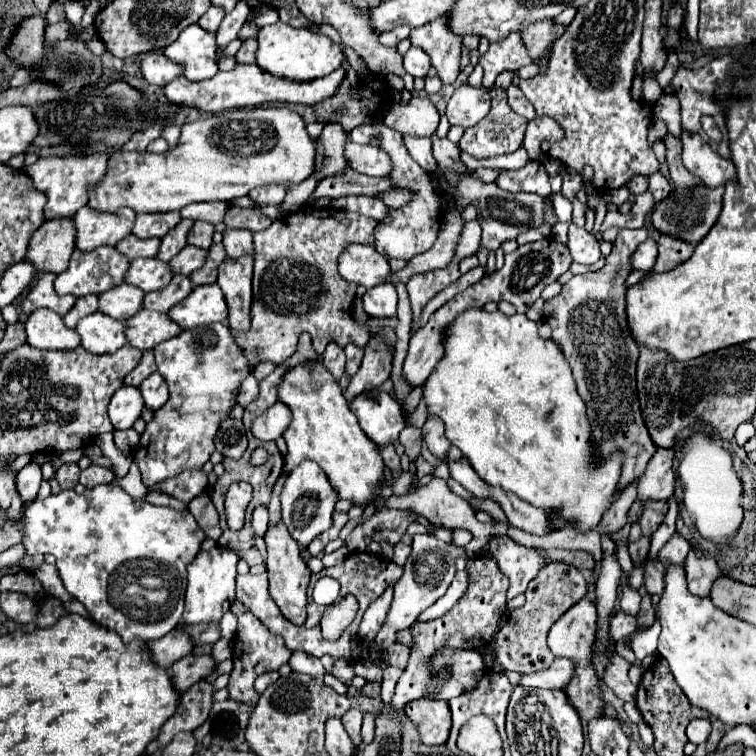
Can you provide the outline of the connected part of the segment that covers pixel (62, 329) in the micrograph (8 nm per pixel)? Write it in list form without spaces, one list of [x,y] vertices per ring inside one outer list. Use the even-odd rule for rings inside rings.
[[[45,308],[29,314],[25,322],[25,334],[27,344],[41,350],[73,350],[81,342],[77,332],[69,330],[59,314],[53,314]]]

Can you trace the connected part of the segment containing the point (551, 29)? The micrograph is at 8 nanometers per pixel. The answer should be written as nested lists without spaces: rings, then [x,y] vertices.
[[[541,20],[525,26],[521,30],[521,40],[533,58],[533,64],[539,64],[539,72],[547,72],[547,60],[553,52],[553,44],[557,38],[561,38],[565,32],[563,24],[555,24],[553,20]]]

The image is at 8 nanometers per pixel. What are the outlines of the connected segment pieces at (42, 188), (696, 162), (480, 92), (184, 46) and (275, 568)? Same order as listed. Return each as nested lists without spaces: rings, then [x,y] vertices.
[[[71,154],[71,156],[47,156],[39,158],[25,172],[33,182],[33,188],[47,196],[47,204],[43,208],[45,220],[53,218],[73,218],[79,208],[87,204],[87,184],[97,184],[107,170],[109,154]]]
[[[683,130],[681,144],[683,166],[695,176],[699,176],[705,186],[723,186],[727,180],[735,178],[735,164],[727,158],[721,158],[709,144],[703,142],[699,134]]]
[[[463,84],[453,92],[445,114],[451,126],[469,128],[481,122],[489,114],[489,108],[491,108],[491,94],[487,88]]]
[[[193,24],[185,28],[179,38],[169,44],[163,54],[175,62],[181,64],[183,76],[187,80],[205,80],[217,74],[217,44],[215,44],[215,34],[203,30],[199,24]]]
[[[279,522],[277,526],[269,528],[265,534],[265,544],[267,544],[267,574],[269,574],[269,594],[275,600],[275,604],[279,606],[281,614],[301,626],[307,618],[305,606],[307,606],[307,586],[309,586],[309,578],[311,578],[311,570],[307,566],[307,562],[301,558],[299,554],[299,546],[297,542],[293,542],[293,538],[289,536],[289,532],[285,530],[283,522]]]

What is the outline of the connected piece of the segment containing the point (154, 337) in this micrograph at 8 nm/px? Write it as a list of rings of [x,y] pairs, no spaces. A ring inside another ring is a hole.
[[[139,310],[137,314],[133,314],[133,318],[125,320],[127,344],[141,352],[173,338],[177,332],[181,332],[181,328],[171,322],[167,314],[157,314],[153,310]]]

